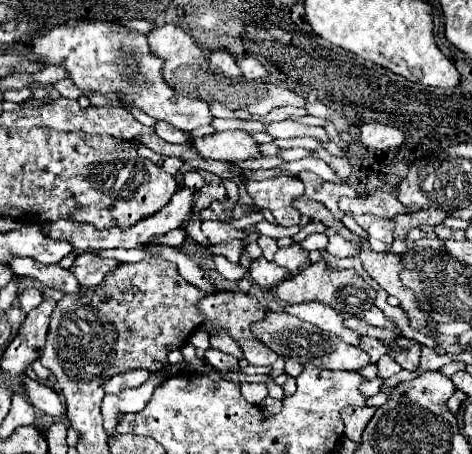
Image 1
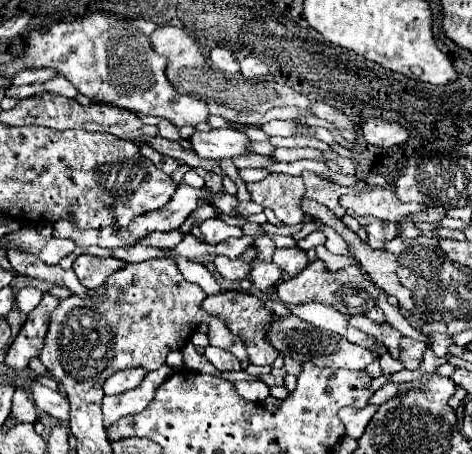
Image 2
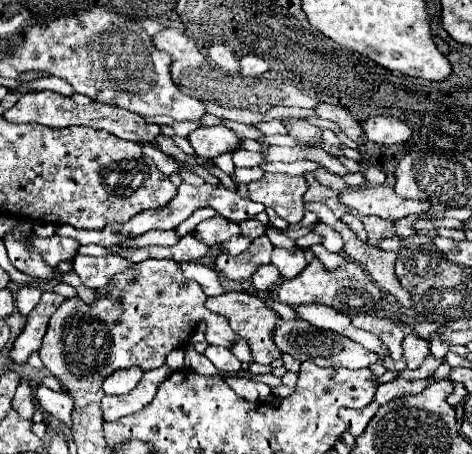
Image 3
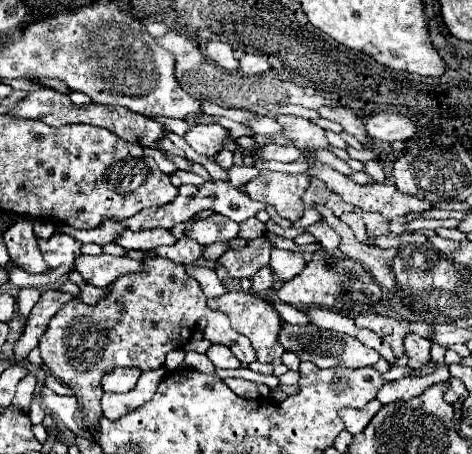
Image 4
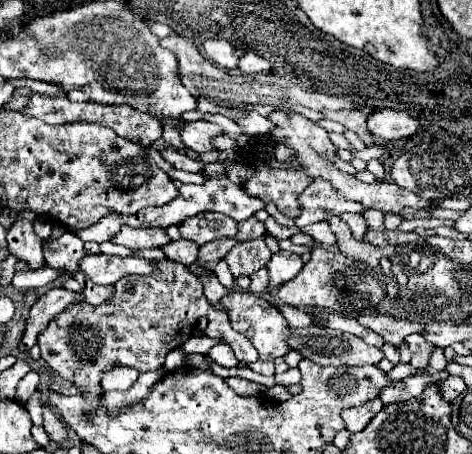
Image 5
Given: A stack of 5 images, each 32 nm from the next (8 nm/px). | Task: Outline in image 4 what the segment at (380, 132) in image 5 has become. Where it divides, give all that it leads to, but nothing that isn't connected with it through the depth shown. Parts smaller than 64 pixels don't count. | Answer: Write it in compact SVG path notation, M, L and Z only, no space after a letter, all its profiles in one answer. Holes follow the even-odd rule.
M380 112L376 116L366 118L366 132L372 140L398 142L398 140L408 140L416 132L416 126L406 116Z

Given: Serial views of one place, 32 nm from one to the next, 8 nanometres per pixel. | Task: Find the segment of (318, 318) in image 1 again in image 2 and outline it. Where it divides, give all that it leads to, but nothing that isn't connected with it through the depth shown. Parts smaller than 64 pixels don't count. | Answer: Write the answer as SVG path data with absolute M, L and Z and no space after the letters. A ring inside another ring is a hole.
M298 304L298 306L288 306L290 314L298 316L300 320L320 328L320 330L328 330L334 332L338 336L342 336L344 340L352 342L352 344L360 344L360 346L368 346L368 342L372 342L372 338L356 328L352 328L348 324L348 318L340 312L336 312L330 306L324 304Z

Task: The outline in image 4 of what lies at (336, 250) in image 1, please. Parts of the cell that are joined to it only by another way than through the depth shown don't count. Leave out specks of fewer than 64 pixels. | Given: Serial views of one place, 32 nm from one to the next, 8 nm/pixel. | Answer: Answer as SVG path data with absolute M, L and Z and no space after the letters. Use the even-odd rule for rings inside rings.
M316 222L310 228L306 228L310 234L314 234L318 238L318 242L328 250L328 252L336 252L340 246L340 236L326 224L326 222Z

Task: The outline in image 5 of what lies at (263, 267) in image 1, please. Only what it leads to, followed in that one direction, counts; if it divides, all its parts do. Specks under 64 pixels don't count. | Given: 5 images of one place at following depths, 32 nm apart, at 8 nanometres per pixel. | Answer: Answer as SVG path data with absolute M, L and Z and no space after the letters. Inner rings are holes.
M262 268L262 270L258 270L256 274L252 274L252 284L250 284L250 292L254 292L254 294L260 294L260 292L264 292L266 288L268 288L268 282L270 282L270 276L268 276L268 270L266 268Z

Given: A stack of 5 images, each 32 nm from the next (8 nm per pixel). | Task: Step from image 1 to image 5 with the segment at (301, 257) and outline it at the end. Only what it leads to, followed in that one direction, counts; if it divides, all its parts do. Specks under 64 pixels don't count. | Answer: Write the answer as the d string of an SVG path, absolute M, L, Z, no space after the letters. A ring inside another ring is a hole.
M274 252L270 262L266 264L268 272L270 272L270 288L274 286L280 286L284 282L288 282L290 278L294 278L300 270L302 270L304 262L298 254L292 254L292 252Z

